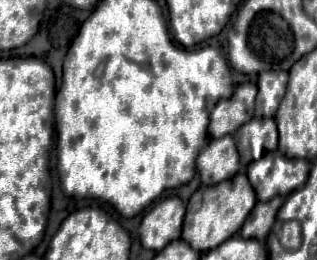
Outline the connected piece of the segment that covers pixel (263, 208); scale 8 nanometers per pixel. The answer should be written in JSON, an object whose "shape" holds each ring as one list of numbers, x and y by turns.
{"shape":[[274,196,268,202,258,202,254,210,250,212,250,218,246,218,240,236,242,238,256,238,256,240,266,240,266,236,272,230,272,224,276,222,276,212,282,206,282,198]]}

